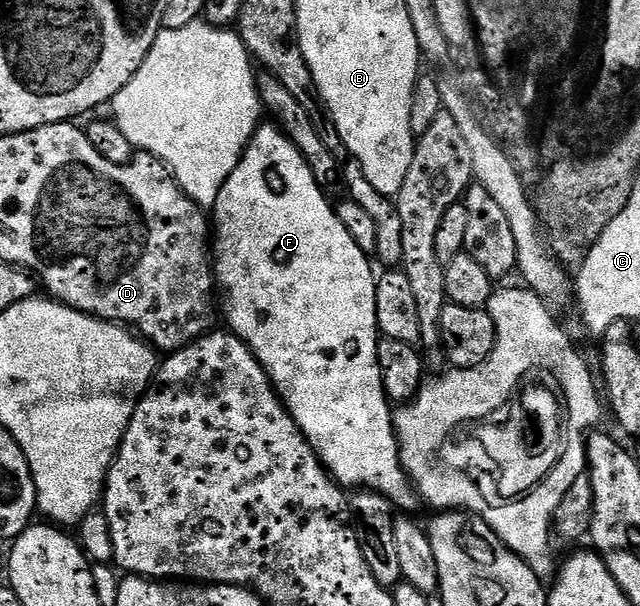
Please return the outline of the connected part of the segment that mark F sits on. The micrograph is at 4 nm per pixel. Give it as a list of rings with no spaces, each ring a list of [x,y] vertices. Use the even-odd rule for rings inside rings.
[[[269,124],[259,125],[258,129],[254,132],[254,137],[251,138],[250,143],[246,145],[246,151],[242,153],[242,159],[236,164],[236,168],[232,172],[232,176],[228,176],[228,180],[224,184],[224,188],[220,188],[220,196],[216,200],[216,204],[212,208],[212,269],[214,272],[214,281],[216,283],[217,293],[222,293],[222,302],[220,298],[220,306],[226,309],[226,322],[232,333],[239,338],[242,342],[246,343],[251,350],[254,351],[256,360],[261,366],[266,369],[266,375],[270,377],[270,381],[274,384],[274,389],[278,391],[278,397],[282,399],[282,403],[286,405],[286,410],[296,420],[296,424],[302,429],[302,434],[310,441],[310,446],[318,453],[318,458],[322,461],[323,466],[330,471],[335,482],[343,488],[365,488],[367,490],[376,490],[379,494],[386,497],[391,504],[393,504],[399,511],[410,512],[414,505],[419,505],[420,498],[416,493],[411,481],[406,476],[406,470],[402,466],[402,458],[398,455],[398,435],[394,433],[394,420],[392,417],[392,403],[386,397],[386,389],[382,383],[380,376],[380,364],[378,363],[378,321],[376,320],[376,270],[370,267],[371,259],[363,252],[362,249],[356,244],[356,240],[352,240],[352,236],[348,236],[348,228],[344,228],[344,224],[340,224],[338,219],[337,209],[325,198],[323,187],[318,186],[313,174],[310,171],[308,163],[305,162],[304,156],[300,151],[295,148],[293,143],[283,134],[282,130],[277,125]]]

